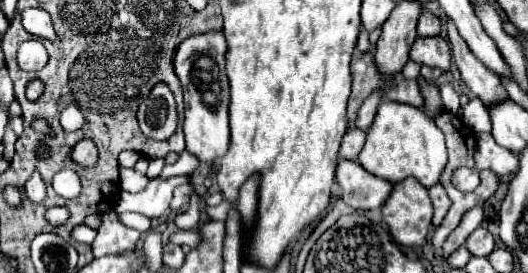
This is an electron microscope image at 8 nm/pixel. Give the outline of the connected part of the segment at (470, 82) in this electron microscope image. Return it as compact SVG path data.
M447 20L447 34L449 34L449 44L453 50L453 58L457 62L457 68L461 72L463 82L467 84L467 88L483 100L485 106L491 106L499 100L507 98L505 88L501 86L499 76L493 70L487 70L487 66L483 66L469 50L469 46L465 44L465 40L459 36L455 24L451 20Z

